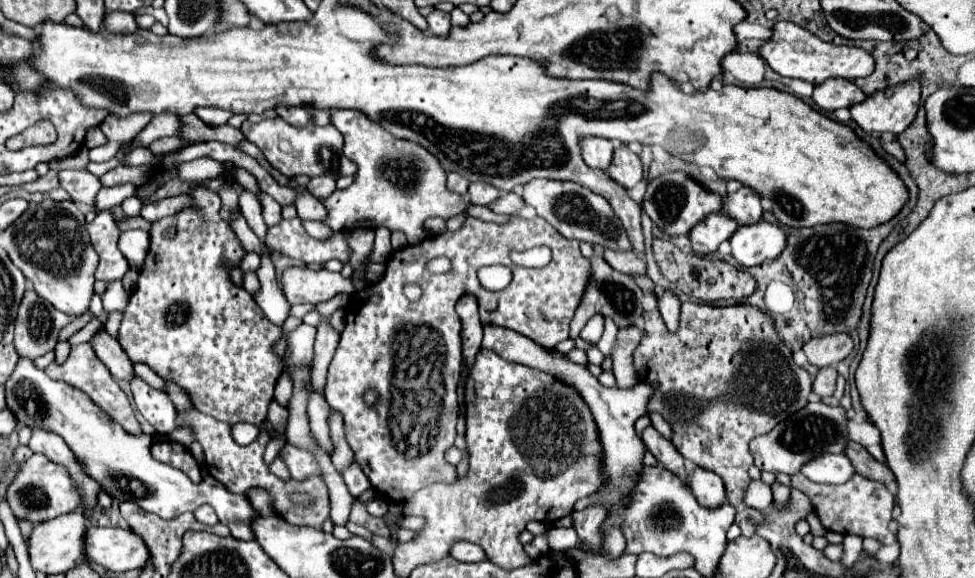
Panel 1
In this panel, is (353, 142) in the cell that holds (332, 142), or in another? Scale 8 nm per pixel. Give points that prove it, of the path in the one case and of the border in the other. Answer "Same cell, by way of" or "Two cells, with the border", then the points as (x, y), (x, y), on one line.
Two cells, with the border (331, 124), (343, 135), (344, 155), (349, 157), (354, 163), (357, 163), (358, 172), (353, 176)

